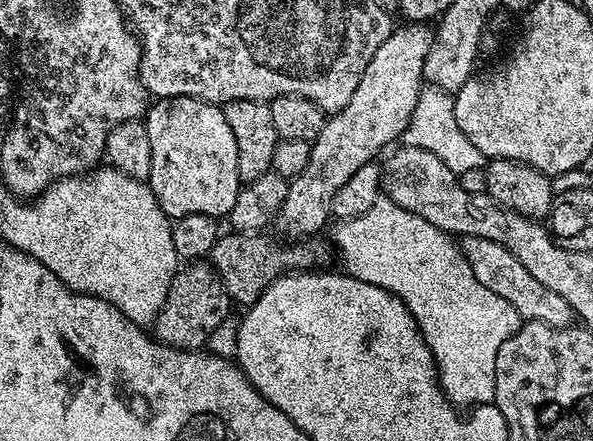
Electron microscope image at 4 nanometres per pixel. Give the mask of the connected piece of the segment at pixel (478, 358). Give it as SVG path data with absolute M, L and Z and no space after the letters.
M386 197L378 199L369 213L334 225L333 247L337 259L343 262L342 270L357 281L385 289L406 305L433 353L439 384L452 404L494 404L497 349L501 349L501 345L517 333L521 320L517 309L513 309L505 297L497 297L497 293L485 289L485 285L473 277L473 269L469 269L469 261L465 261L458 242L452 241L447 232L437 229L437 225L429 225L425 217L401 209L401 205Z

